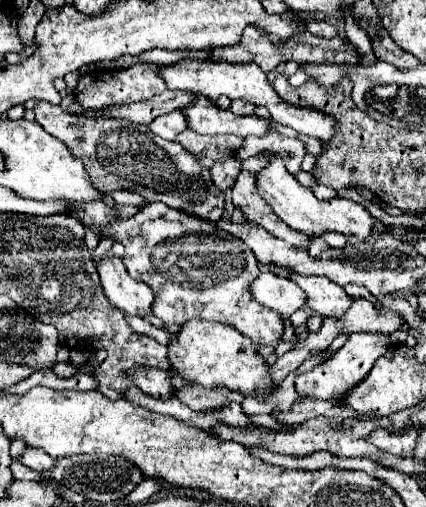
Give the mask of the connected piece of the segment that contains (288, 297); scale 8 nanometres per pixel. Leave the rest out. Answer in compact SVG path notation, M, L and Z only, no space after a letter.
M270 272L260 274L250 284L250 294L256 302L278 312L284 320L288 320L292 312L306 304L306 294L302 292L302 288L298 288L292 280Z

